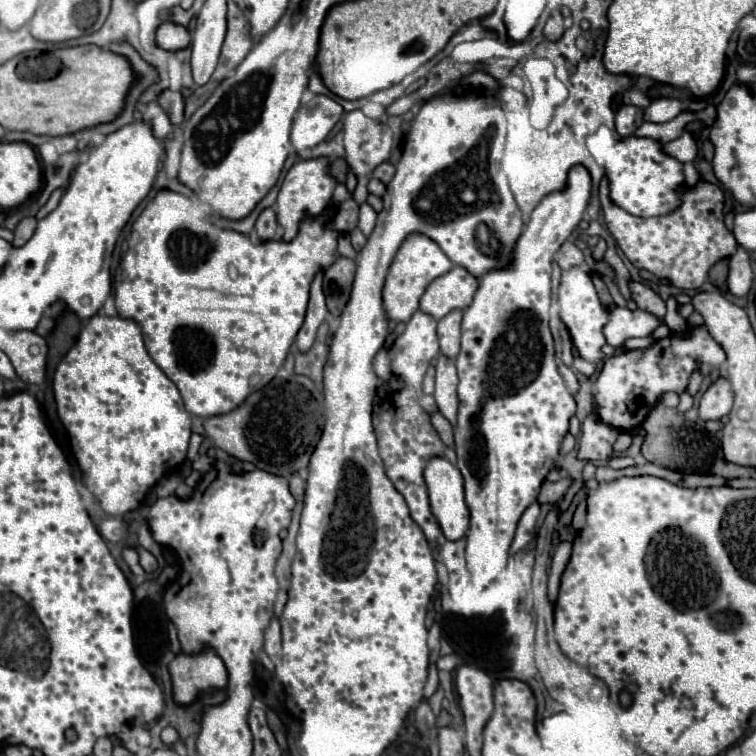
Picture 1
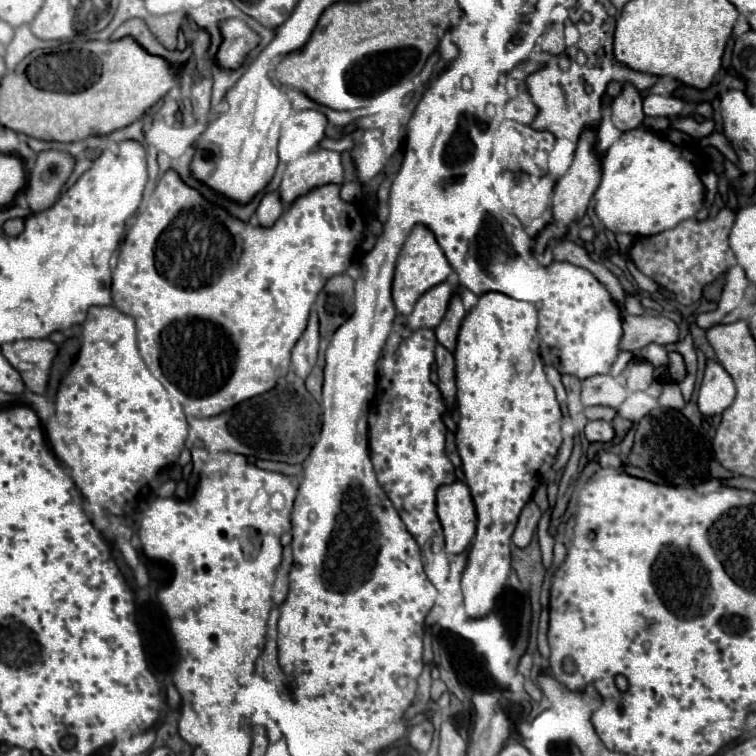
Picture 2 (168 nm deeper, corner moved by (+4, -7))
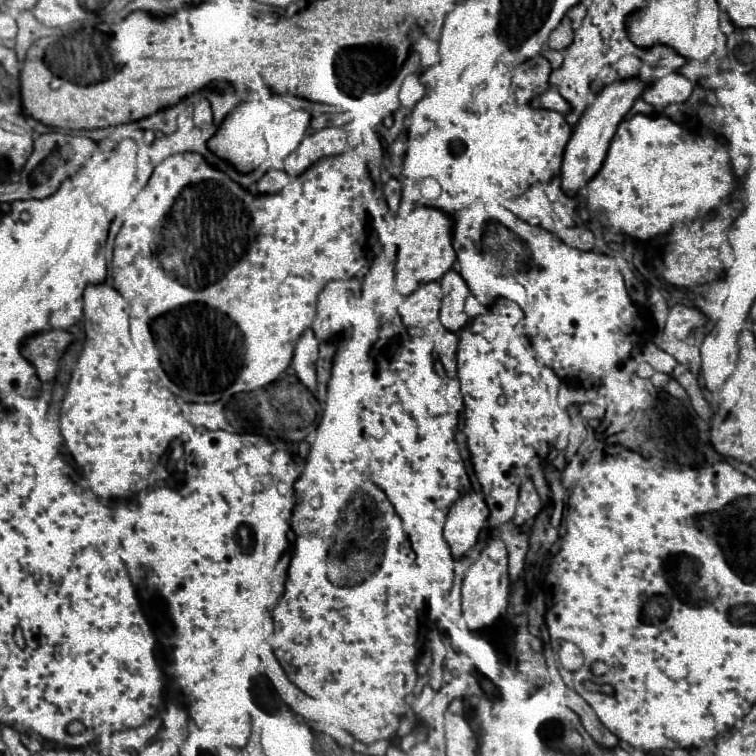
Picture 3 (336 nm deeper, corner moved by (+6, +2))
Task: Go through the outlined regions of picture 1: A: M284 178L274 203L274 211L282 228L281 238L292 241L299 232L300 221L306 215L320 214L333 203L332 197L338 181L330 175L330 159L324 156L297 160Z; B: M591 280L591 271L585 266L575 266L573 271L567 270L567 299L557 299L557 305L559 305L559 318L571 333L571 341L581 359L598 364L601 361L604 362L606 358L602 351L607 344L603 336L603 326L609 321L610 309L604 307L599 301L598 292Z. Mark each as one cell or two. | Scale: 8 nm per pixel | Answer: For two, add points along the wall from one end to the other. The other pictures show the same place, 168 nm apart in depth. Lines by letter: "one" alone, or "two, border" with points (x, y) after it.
A: one
B: one

